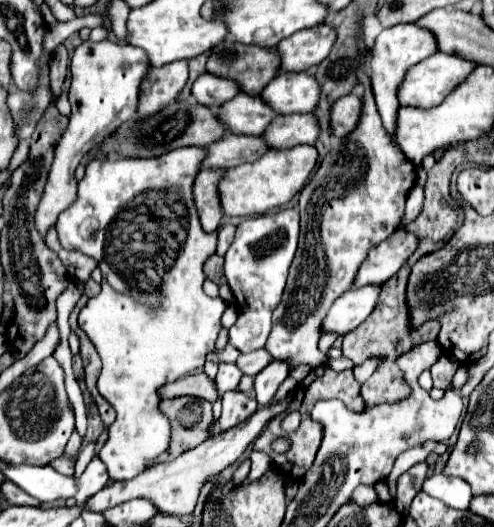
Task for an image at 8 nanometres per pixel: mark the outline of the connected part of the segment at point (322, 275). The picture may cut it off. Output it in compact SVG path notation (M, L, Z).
M360 62L356 70L358 84L364 86L362 94L362 116L352 130L352 134L346 134L342 140L340 150L330 150L312 180L304 186L300 192L300 242L296 256L290 266L286 290L282 294L280 306L276 306L272 314L272 334L268 336L266 350L272 354L274 360L282 360L290 364L290 370L296 366L322 366L328 362L328 356L318 350L320 340L320 324L324 320L324 314L328 314L334 300L352 288L354 276L358 266L364 262L368 250L394 234L396 228L400 228L402 216L404 216L404 202L408 198L408 192L416 184L416 168L412 162L408 162L398 150L398 146L392 144L388 138L388 132L384 130L384 124L380 120L380 114L376 110L372 90L370 90L370 78L366 76L366 64Z

